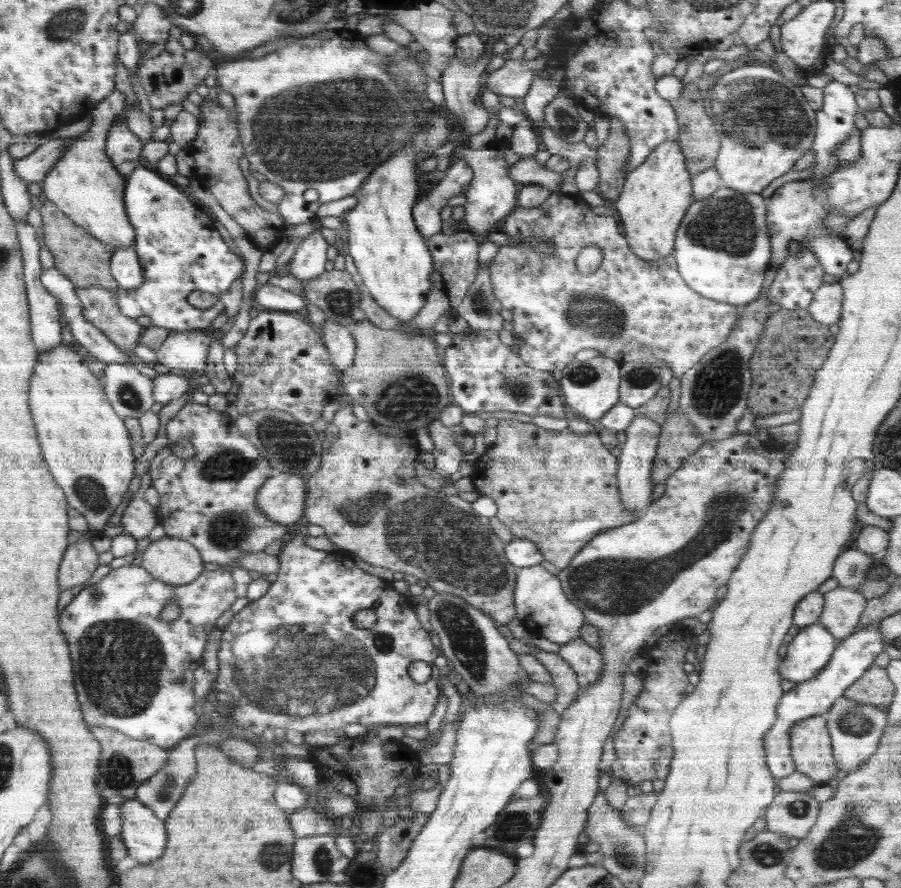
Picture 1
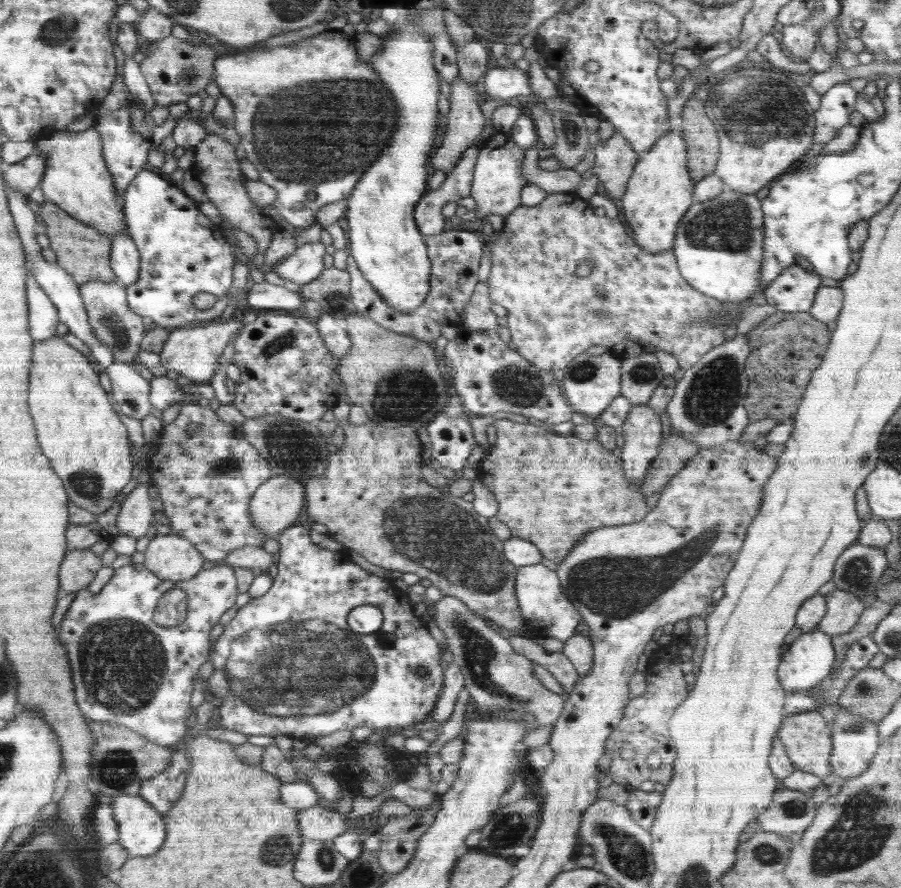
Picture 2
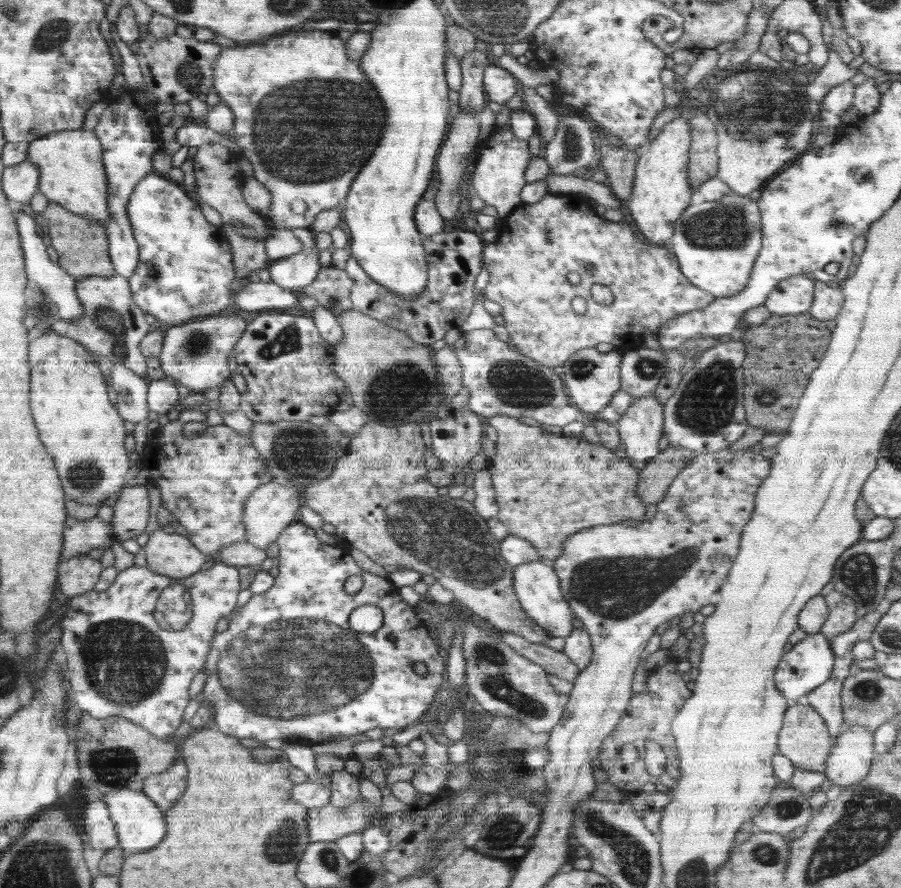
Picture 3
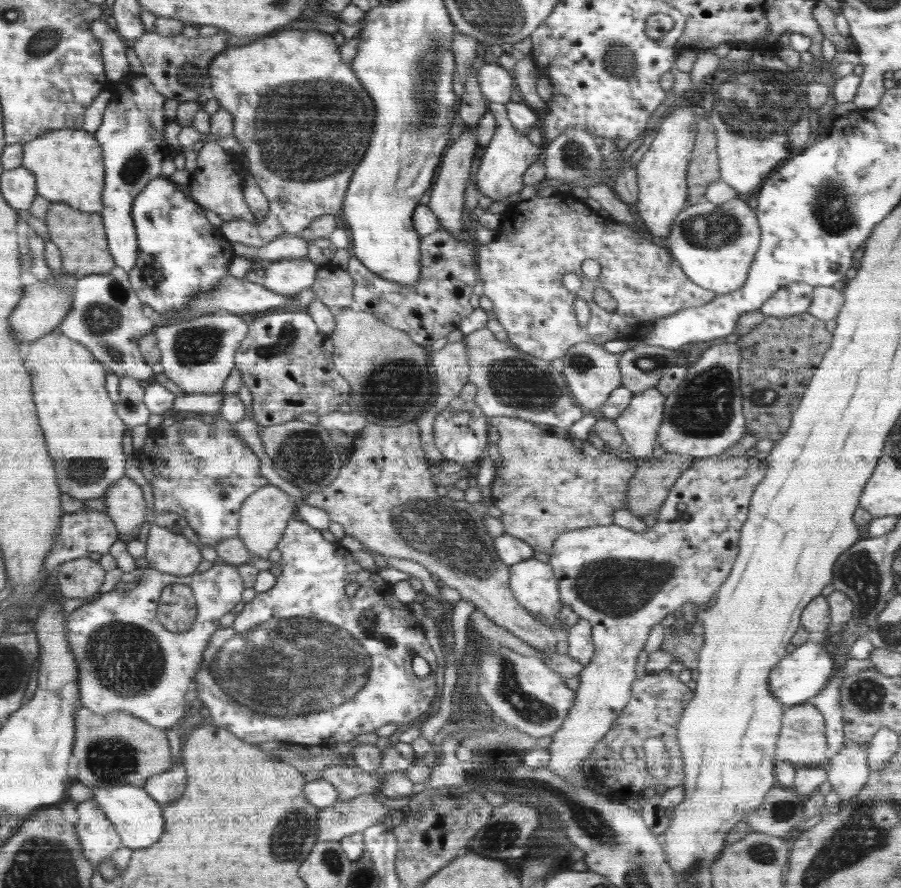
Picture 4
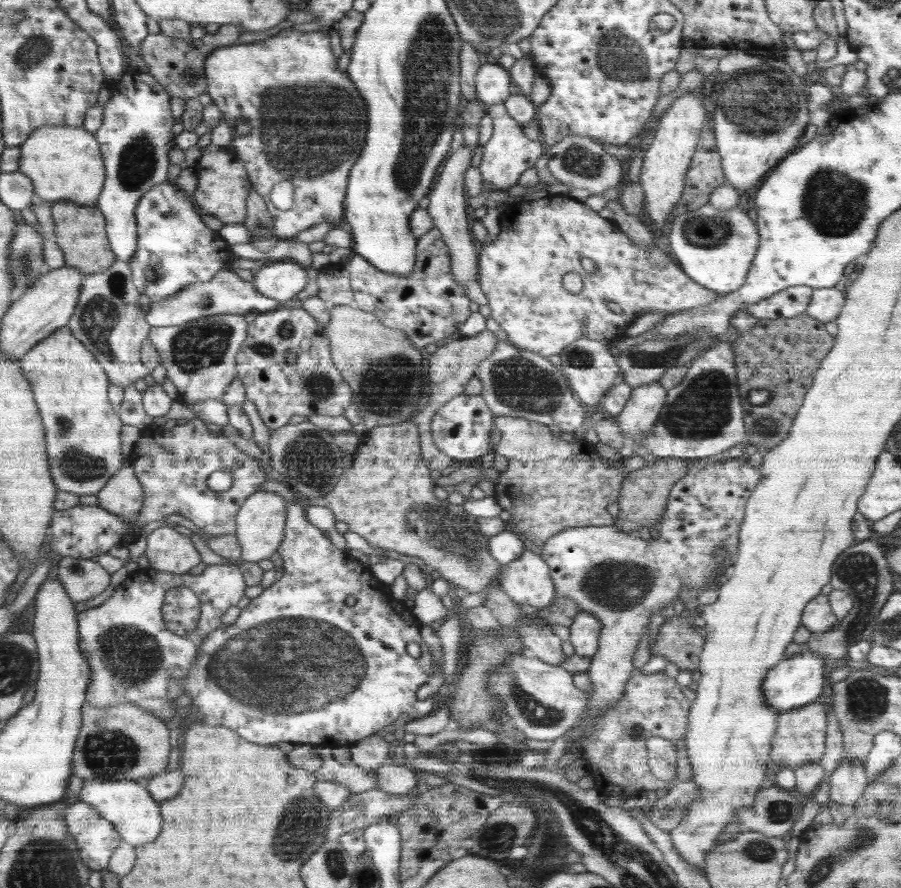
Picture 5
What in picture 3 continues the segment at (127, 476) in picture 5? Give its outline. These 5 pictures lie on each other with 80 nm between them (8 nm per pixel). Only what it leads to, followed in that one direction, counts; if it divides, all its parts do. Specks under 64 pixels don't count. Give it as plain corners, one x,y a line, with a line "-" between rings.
131,484
119,490
113,504
113,532
116,540
136,539
148,524
148,490
145,485

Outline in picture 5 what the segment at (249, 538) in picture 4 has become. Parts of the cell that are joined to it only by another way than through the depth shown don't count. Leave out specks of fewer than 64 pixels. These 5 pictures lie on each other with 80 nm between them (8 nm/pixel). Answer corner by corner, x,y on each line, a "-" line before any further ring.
258,491
254,498
242,507
242,514
238,514
238,534
234,534
241,544
240,562
260,562
269,559
285,537
285,522
288,516
288,502
284,497
270,491

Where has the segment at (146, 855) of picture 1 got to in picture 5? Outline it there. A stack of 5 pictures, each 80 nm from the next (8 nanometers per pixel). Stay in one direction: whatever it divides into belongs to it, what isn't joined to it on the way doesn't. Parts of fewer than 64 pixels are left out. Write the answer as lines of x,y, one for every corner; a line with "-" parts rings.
91,778
84,780
77,800
90,803
102,818
109,820
121,836
122,842
138,846
152,842
162,828
161,808
148,791
133,780
101,781

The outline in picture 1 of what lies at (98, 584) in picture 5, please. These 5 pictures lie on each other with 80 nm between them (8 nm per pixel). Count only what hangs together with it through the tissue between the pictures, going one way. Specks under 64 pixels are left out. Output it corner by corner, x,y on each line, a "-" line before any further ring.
85,536
78,542
71,542
61,562
61,589
68,590
84,584
94,570
100,566
100,555
92,546
94,537

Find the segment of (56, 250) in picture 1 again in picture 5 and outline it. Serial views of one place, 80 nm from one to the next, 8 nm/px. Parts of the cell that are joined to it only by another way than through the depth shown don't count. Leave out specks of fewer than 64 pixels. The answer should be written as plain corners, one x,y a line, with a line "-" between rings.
56,201
51,206
55,222
54,240
62,249
65,264
81,270
85,276
99,273
109,268
117,260
117,255
109,245
105,215
96,206
82,206
72,201

